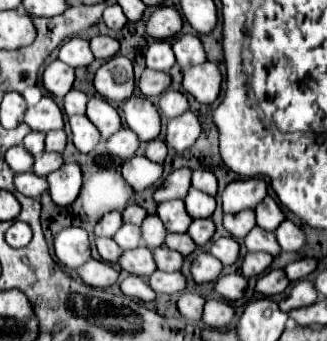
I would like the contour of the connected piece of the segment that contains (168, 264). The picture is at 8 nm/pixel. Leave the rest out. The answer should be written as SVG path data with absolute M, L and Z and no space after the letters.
M157 247L153 251L153 257L155 257L159 271L179 271L181 263L183 263L183 255L177 251L171 251L167 247Z

